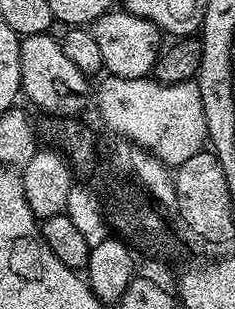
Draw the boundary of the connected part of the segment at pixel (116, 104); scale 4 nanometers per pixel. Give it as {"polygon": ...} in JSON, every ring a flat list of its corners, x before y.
{"polygon":[[106,76,101,79,102,83,97,83,96,98,98,94,98,114,102,117,102,122,114,134,123,134,127,143,145,150,147,153,158,158,167,167,177,168,180,164,188,160,203,149,207,139,205,128,204,112,202,111,202,100,200,92,193,82,181,82,164,86,151,77,144,78,116,78]]}

